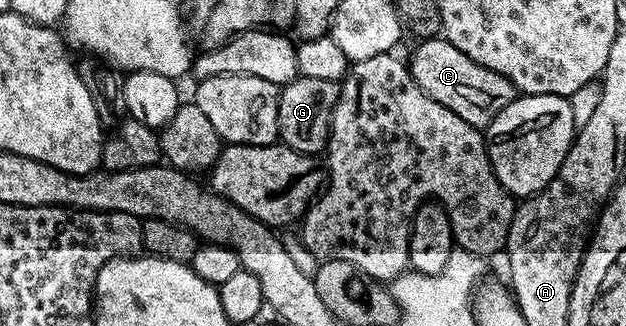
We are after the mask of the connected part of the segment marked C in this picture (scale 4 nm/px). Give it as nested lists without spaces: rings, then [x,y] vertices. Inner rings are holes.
[[[434,36],[418,41],[413,55],[407,58],[407,65],[415,84],[431,96],[431,100],[439,100],[443,108],[451,108],[455,116],[467,120],[467,124],[478,128],[489,125],[507,104],[518,97],[517,87],[507,80],[507,76],[499,76],[499,72],[491,72],[491,68],[483,68],[483,64],[475,64],[471,56],[463,56],[455,44],[448,42],[444,36]]]

